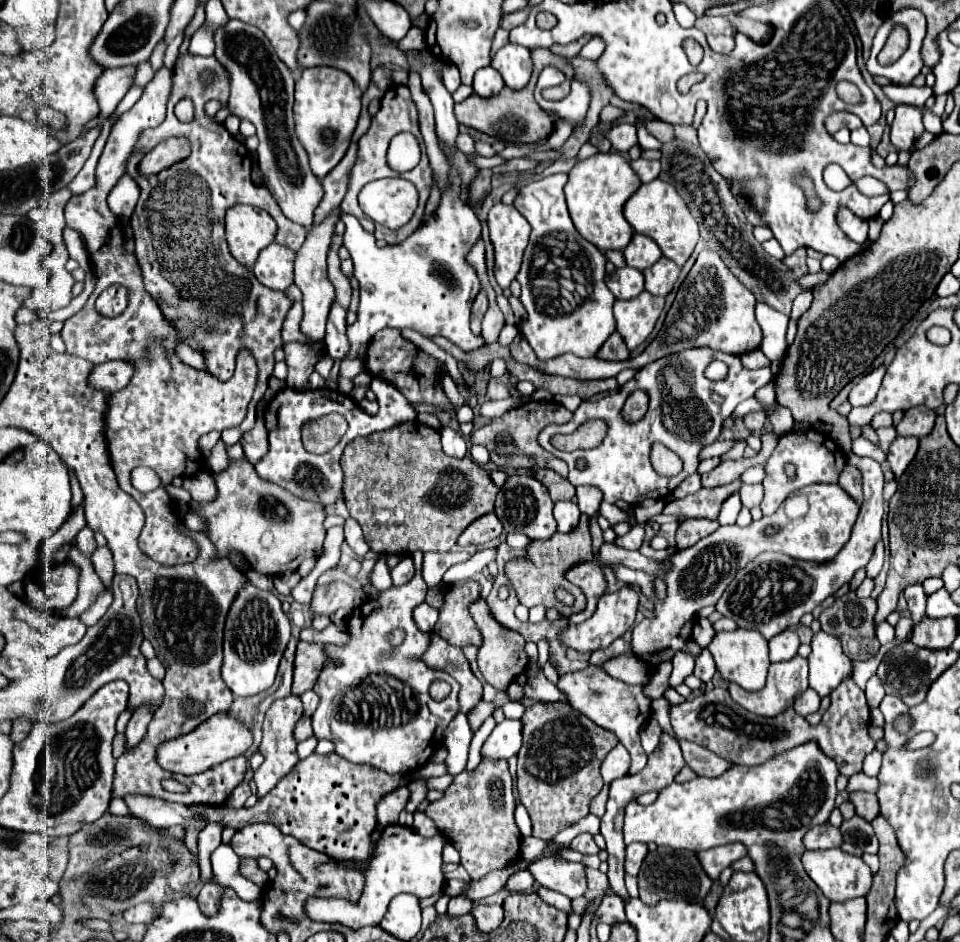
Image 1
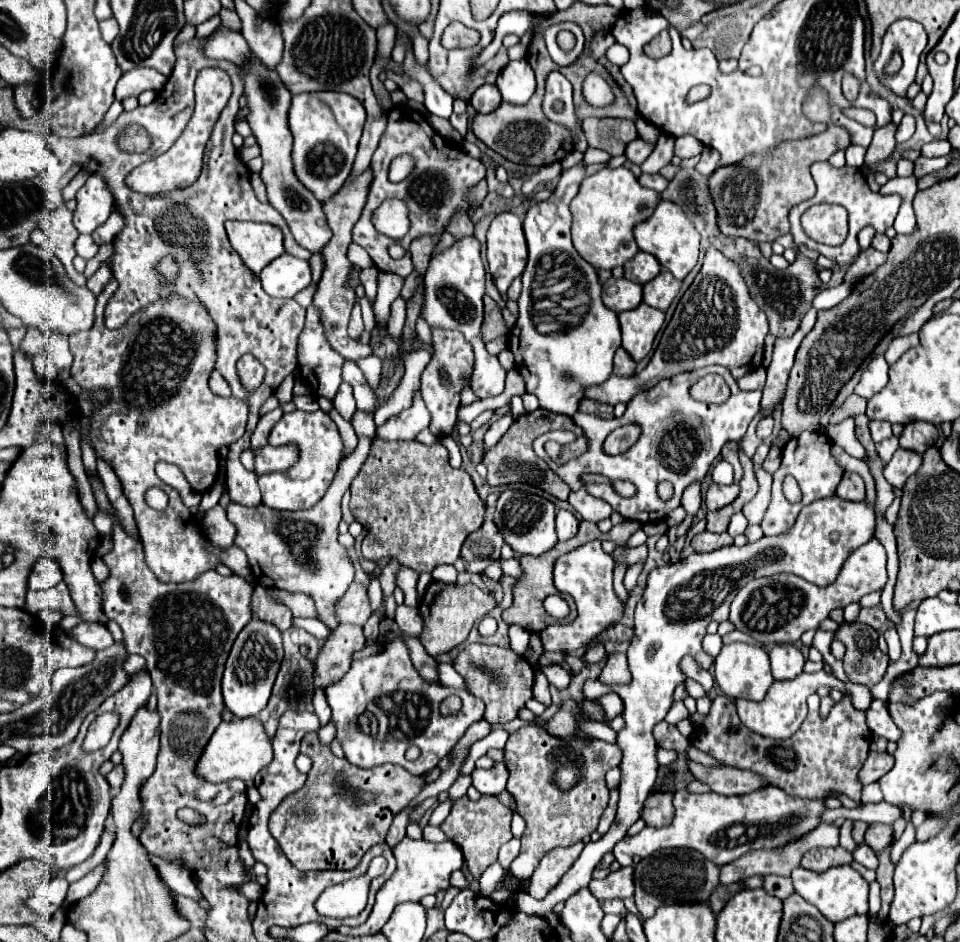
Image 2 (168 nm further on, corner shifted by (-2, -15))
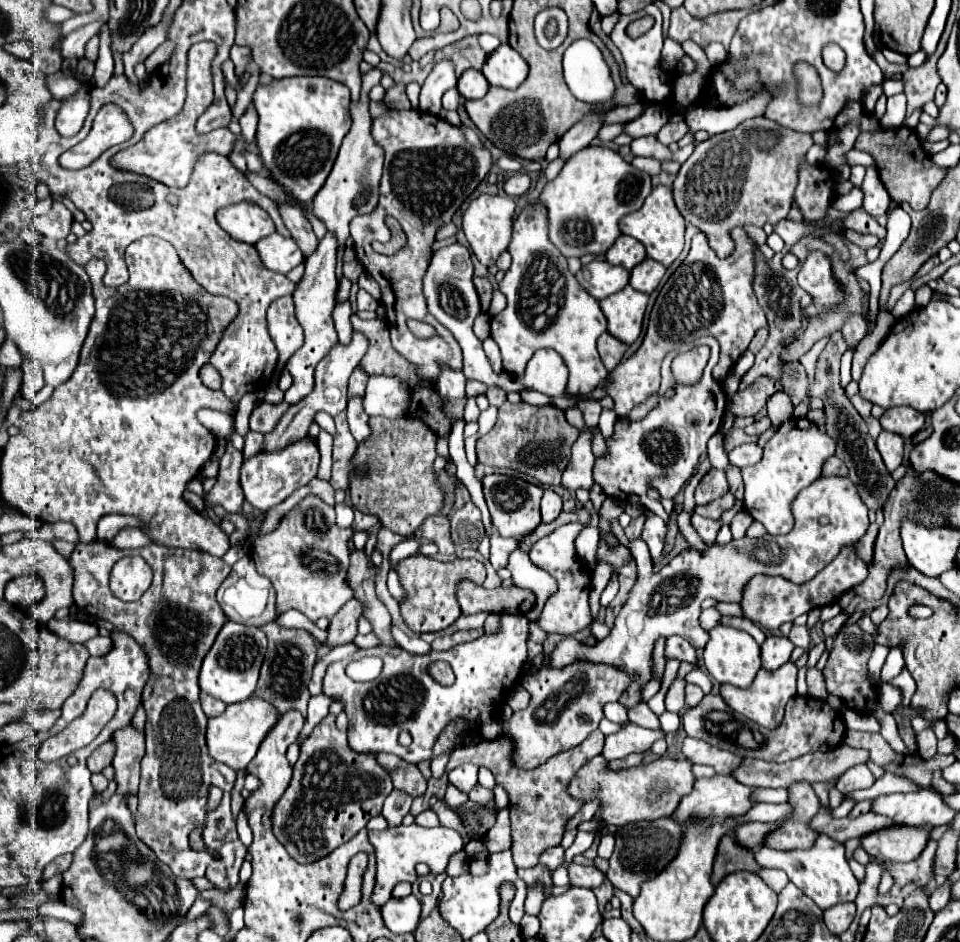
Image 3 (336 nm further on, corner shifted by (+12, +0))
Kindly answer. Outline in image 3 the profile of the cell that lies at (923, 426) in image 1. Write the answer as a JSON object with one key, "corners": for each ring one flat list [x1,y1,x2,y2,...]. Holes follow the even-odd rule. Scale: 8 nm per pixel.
{"corners":[[892,407,880,417,880,423,884,431,910,439,924,427,924,415,912,407]]}

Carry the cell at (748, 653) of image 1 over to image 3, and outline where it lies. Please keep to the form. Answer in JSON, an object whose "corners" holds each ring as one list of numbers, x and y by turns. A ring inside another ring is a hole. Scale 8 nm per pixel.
{"corners":[[716,625,714,629,708,631,708,635,710,639,704,647,704,665,708,673,718,683,730,683,734,687,748,687,760,669,760,645,744,631,734,629,734,627,724,627,724,625]]}

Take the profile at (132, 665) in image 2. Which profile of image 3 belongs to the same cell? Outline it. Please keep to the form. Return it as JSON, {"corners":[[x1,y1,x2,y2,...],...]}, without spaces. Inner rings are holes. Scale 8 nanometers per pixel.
{"corners":[[98,635,98,637,90,639,90,641,86,643,86,647,88,647,88,651,90,651,92,655,98,657,98,655,104,655,104,653,110,651,112,641,110,641,110,637,102,637,102,635]]}

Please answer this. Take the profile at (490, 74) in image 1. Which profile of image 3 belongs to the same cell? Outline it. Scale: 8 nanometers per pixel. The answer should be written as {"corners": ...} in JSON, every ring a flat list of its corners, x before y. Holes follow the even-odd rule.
{"corners":[[466,69,458,79,458,91,464,99,480,99,488,93,488,81,478,69]]}

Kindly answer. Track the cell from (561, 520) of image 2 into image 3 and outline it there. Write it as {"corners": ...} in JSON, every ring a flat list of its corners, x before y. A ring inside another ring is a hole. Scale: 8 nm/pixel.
{"corners":[[544,489,544,497,542,497,542,521,544,523,552,523,562,511,562,499,560,495,556,495,552,489]]}

